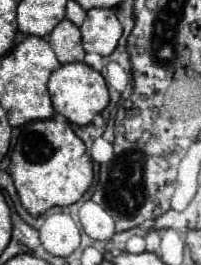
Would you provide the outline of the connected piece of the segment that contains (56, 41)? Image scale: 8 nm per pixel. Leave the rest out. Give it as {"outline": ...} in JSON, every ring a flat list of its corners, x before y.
{"outline":[[61,20,55,30,49,34,49,44,53,46,53,52,57,56,57,60,61,64,69,64,69,62,81,62,85,56,83,50,81,32,79,28,69,22,69,20]]}

